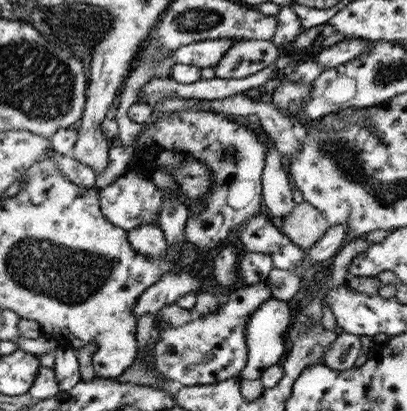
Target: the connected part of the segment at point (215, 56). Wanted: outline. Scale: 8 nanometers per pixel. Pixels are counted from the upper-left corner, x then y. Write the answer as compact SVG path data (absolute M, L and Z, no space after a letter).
M217 38L215 40L204 40L193 44L185 45L175 52L177 63L190 64L199 68L207 68L207 66L215 67L227 54L228 50L236 44L237 41L243 41L242 38Z

